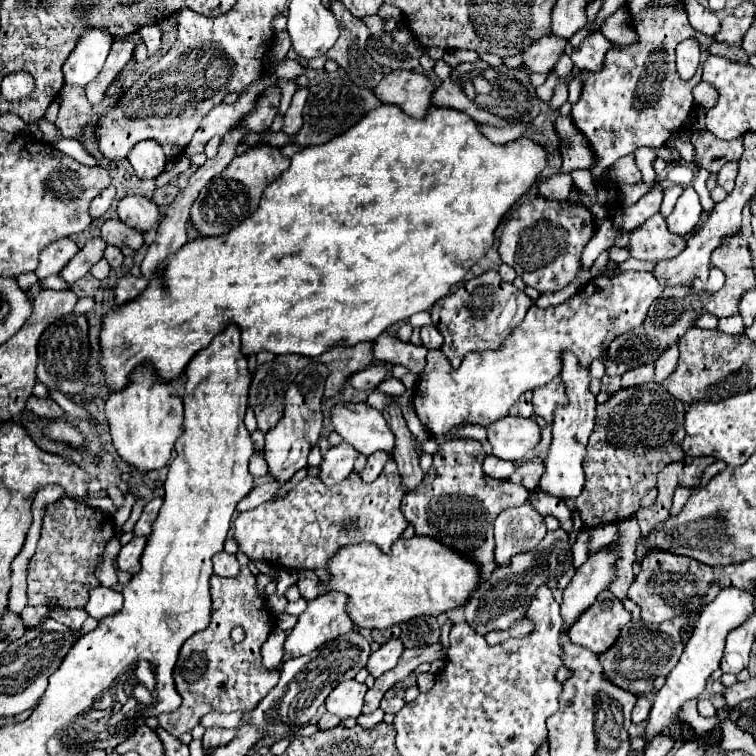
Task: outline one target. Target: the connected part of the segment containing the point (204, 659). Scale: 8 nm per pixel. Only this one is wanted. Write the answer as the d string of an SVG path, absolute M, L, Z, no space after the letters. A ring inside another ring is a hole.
M243 566L235 578L221 578L213 574L211 596L211 624L183 644L173 672L183 704L175 712L159 716L161 728L173 736L191 732L207 712L251 712L279 680L277 672L267 672L261 664L259 648L275 628L275 616L269 612L267 600L259 596L251 570ZM235 626L245 628L245 640L241 644L235 644L229 636Z

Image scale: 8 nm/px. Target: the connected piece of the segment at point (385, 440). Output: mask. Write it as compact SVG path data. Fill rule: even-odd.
M343 402L331 408L333 430L355 450L369 456L377 450L393 452L395 438L383 414L365 402Z

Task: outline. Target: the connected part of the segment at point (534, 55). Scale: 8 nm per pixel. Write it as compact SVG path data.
M543 36L541 40L537 40L537 44L533 44L533 48L525 50L523 54L523 64L531 70L531 72L551 72L553 66L557 64L557 60L561 58L561 54L565 52L567 40L559 38L559 36Z

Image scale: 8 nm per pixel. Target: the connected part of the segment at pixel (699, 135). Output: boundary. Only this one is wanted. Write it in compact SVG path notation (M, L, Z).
M699 130L693 132L691 142L697 150L697 166L707 168L709 172L717 172L725 162L731 160L739 160L743 154L743 142L739 140L731 140L731 142L723 142L717 140L709 130Z

